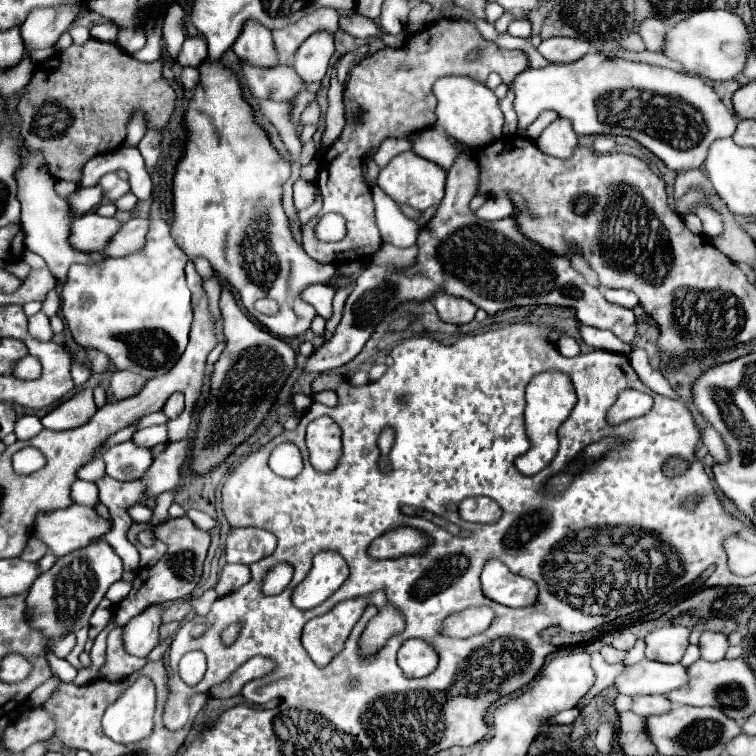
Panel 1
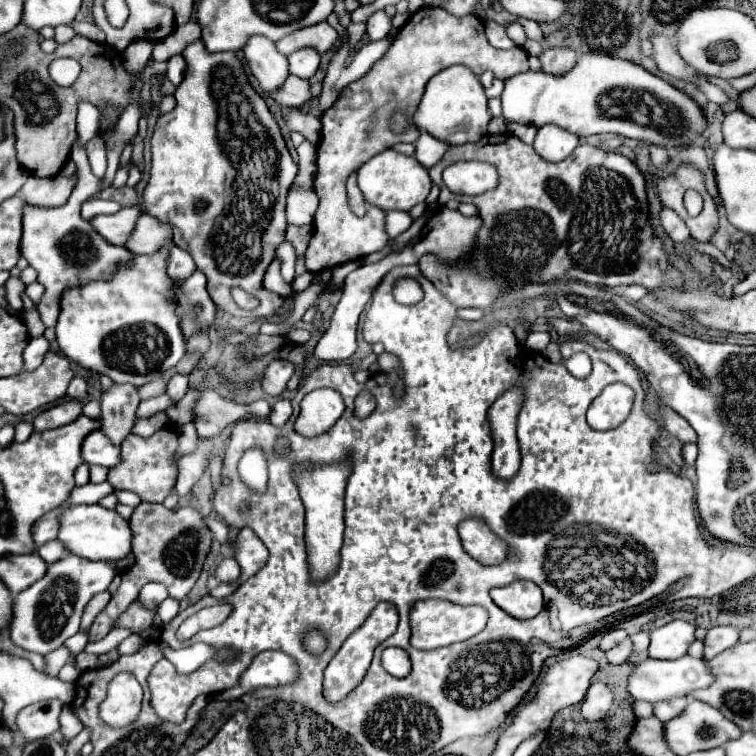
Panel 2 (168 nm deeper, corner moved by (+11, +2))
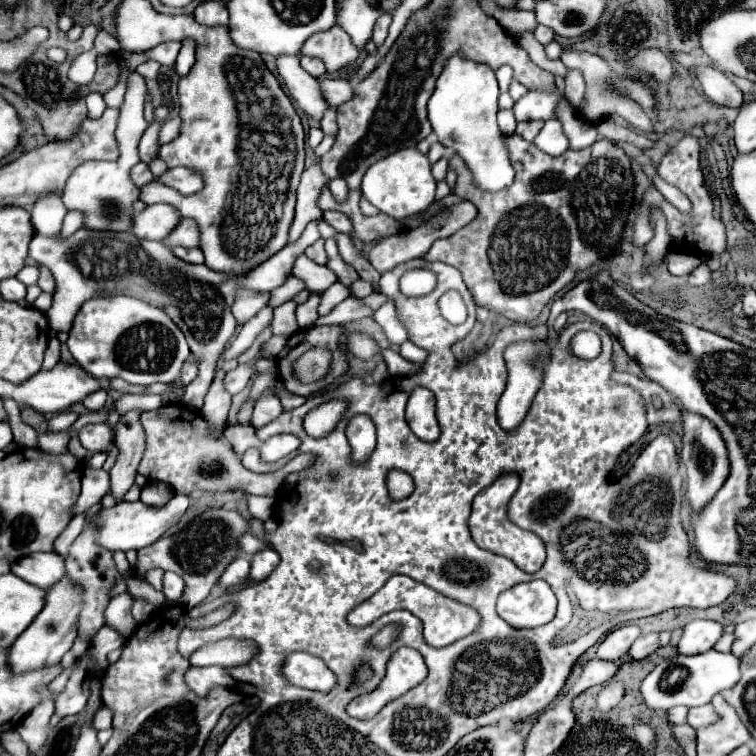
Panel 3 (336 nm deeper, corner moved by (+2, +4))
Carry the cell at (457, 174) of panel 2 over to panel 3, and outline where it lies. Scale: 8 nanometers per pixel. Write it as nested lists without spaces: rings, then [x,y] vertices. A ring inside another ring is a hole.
[[[451,56],[447,68],[437,78],[433,96],[429,98],[429,122],[439,142],[453,148],[473,172],[473,180],[483,190],[501,190],[513,184],[513,166],[503,144],[505,134],[497,126],[499,88],[495,72],[487,64]]]

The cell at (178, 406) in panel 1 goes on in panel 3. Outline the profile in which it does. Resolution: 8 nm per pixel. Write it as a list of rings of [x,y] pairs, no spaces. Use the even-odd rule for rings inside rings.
[[[189,358],[185,364],[183,364],[183,370],[181,370],[181,382],[183,386],[187,386],[191,380],[195,380],[197,376],[197,364],[193,358]]]

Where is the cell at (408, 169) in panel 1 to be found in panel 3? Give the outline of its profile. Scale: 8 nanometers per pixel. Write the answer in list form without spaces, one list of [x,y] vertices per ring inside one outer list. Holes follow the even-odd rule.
[[[417,148],[397,150],[375,162],[363,176],[363,196],[383,214],[403,220],[407,216],[425,212],[435,200],[435,178],[431,176],[431,162]]]

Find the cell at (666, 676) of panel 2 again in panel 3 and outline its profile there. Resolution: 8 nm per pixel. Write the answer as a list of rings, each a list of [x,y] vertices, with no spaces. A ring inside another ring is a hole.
[[[709,650],[703,654],[695,654],[695,656],[673,656],[665,662],[661,662],[659,666],[655,666],[655,670],[649,672],[649,676],[643,680],[641,684],[641,698],[643,704],[649,710],[663,710],[667,712],[673,706],[703,706],[709,704],[711,698],[723,690],[733,688],[733,684],[737,684],[737,680],[741,680],[741,670],[739,670],[739,658],[733,654],[723,654],[717,650]]]

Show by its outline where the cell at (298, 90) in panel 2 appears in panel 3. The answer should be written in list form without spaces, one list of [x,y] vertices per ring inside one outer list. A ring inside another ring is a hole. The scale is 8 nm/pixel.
[[[323,78],[323,80],[319,80],[319,86],[321,86],[323,94],[325,94],[327,104],[333,106],[333,108],[349,102],[349,98],[355,96],[353,94],[353,84],[349,80],[343,80],[343,78],[339,78],[339,80]]]

